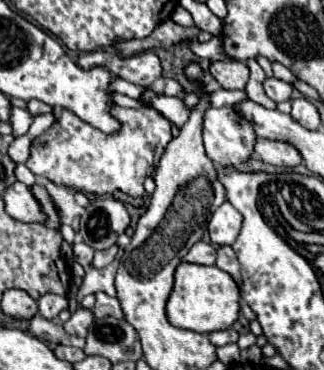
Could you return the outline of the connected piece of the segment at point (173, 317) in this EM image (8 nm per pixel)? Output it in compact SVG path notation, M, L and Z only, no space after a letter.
M179 263L175 269L173 291L167 299L167 319L171 325L197 331L211 333L219 329L231 327L239 317L239 287L233 277L219 267L195 265L195 263Z

